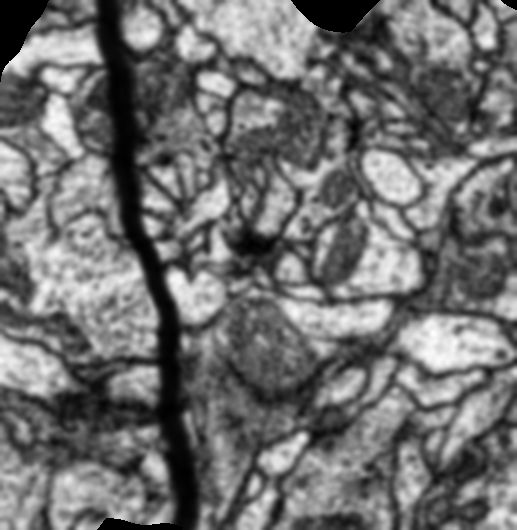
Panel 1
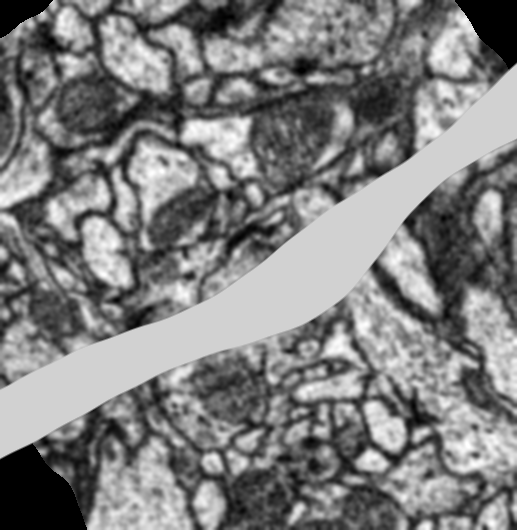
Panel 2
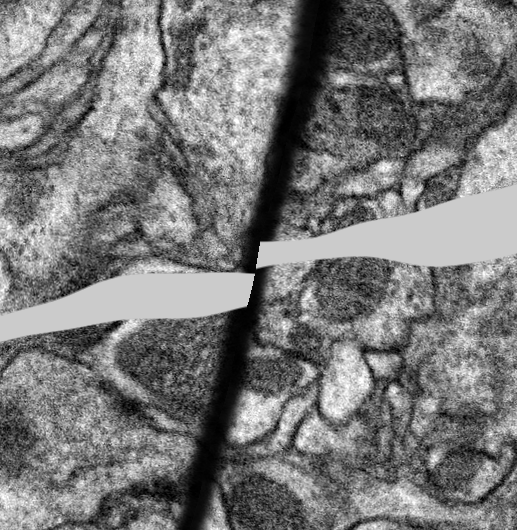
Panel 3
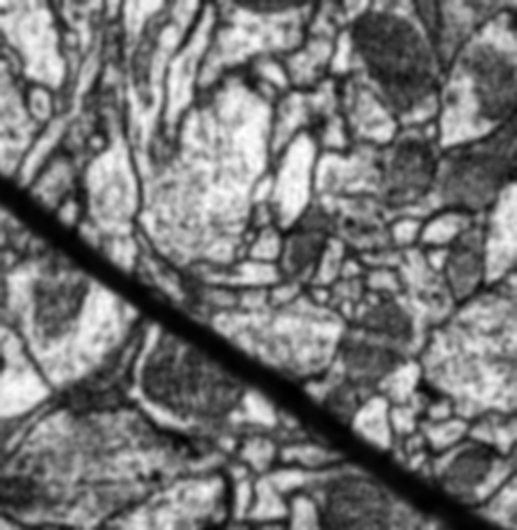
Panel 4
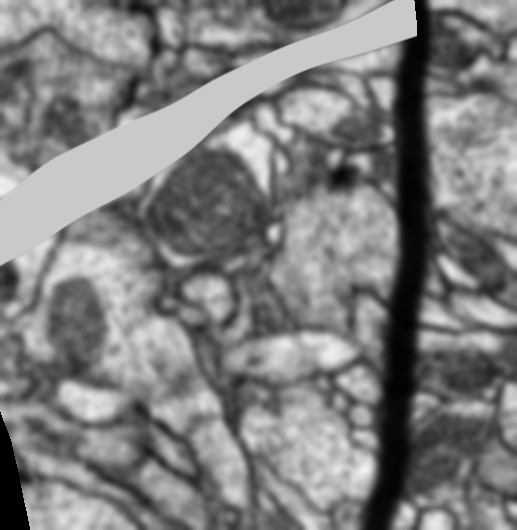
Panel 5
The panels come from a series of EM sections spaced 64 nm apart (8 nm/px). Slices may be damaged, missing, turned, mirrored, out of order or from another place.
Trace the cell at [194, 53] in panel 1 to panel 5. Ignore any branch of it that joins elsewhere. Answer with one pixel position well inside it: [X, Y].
[474, 308]

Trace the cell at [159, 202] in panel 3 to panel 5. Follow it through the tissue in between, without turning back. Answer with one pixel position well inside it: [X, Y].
[209, 288]

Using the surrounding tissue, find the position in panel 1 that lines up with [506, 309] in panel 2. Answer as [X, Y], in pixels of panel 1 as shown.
[83, 430]

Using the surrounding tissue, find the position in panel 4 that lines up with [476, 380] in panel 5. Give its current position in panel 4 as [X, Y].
[415, 156]

